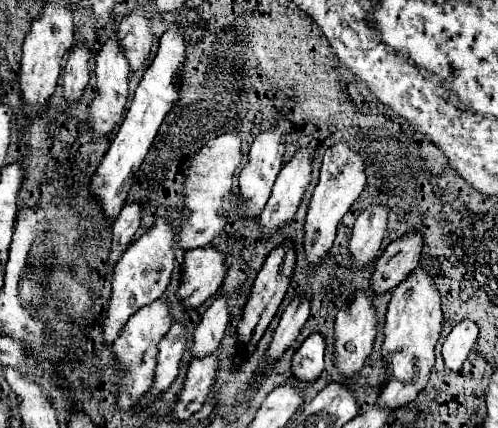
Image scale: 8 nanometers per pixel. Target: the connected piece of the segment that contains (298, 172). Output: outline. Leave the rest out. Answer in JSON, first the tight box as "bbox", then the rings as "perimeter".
{"bbox":[260,149,312,239],"perimeter":[[[300,149],[296,157],[278,173],[272,195],[260,215],[260,229],[264,239],[270,239],[276,231],[294,219],[302,195],[310,183],[310,155],[312,149]]]}

